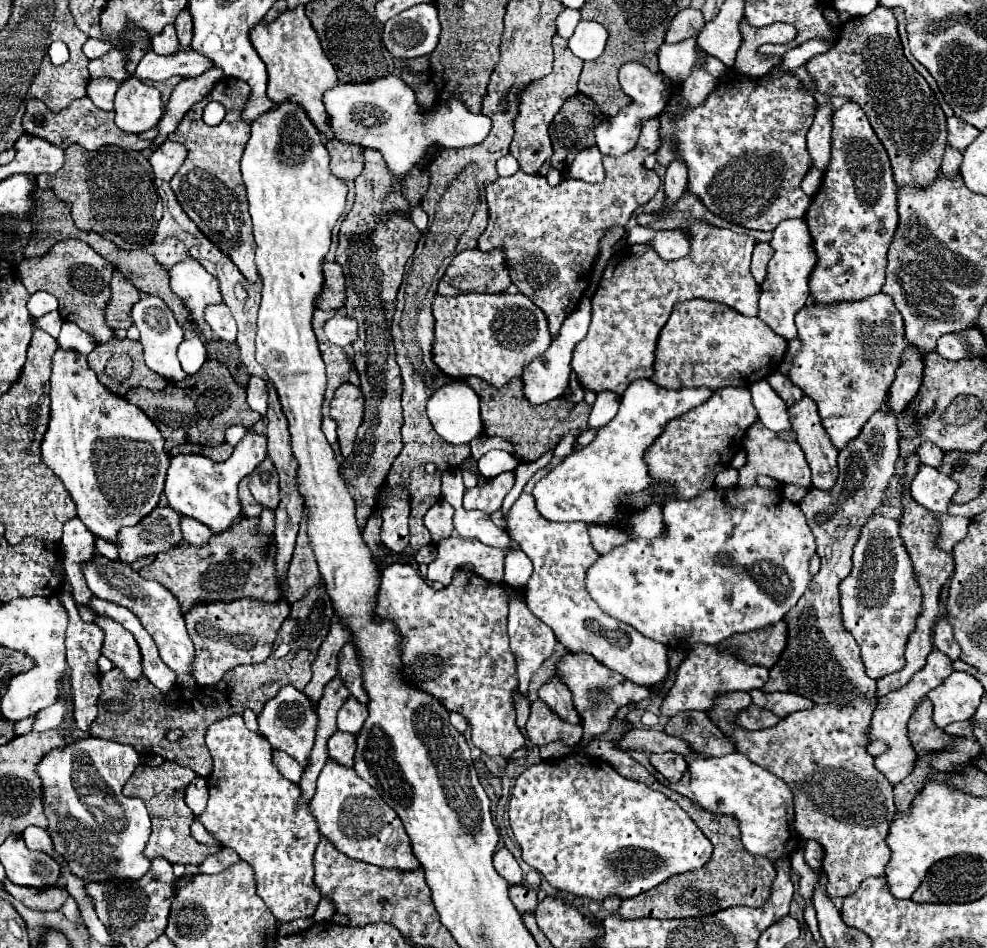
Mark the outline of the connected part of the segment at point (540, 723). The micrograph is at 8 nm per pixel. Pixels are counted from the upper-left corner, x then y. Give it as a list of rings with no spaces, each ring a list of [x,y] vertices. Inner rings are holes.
[[[535,700],[531,704],[531,716],[525,728],[535,746],[543,746],[553,740],[565,740],[566,745],[575,746],[583,736],[581,724],[569,724],[567,720],[561,720],[555,712],[549,712],[549,706],[543,700]]]

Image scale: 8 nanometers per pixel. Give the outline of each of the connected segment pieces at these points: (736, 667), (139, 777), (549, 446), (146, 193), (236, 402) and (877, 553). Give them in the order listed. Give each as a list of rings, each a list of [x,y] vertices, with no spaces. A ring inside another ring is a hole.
[[[697,644],[687,652],[687,658],[677,668],[675,682],[663,698],[661,714],[671,718],[685,710],[709,712],[709,708],[713,708],[713,704],[715,704],[717,694],[737,692],[737,690],[749,692],[755,688],[763,688],[763,684],[767,682],[767,676],[769,676],[769,670],[765,666],[749,666],[749,664],[737,660],[735,656],[731,656],[729,652],[717,652],[715,646]]]
[[[165,760],[161,766],[141,764],[133,772],[133,776],[127,780],[127,784],[123,786],[125,796],[141,798],[147,804],[147,810],[149,810],[149,816],[153,822],[153,830],[151,830],[149,842],[145,846],[145,858],[151,860],[155,856],[161,856],[161,858],[169,860],[171,864],[179,862],[185,866],[189,866],[189,864],[199,866],[207,856],[219,852],[219,846],[199,844],[189,832],[189,826],[195,820],[195,816],[193,816],[193,810],[185,804],[185,788],[195,778],[197,778],[197,772],[193,772],[191,768]]]
[[[469,376],[467,384],[481,398],[481,418],[485,424],[485,434],[509,440],[513,444],[515,458],[521,462],[533,462],[545,452],[553,450],[565,434],[573,432],[579,436],[581,432],[589,430],[587,420],[591,414],[591,406],[585,400],[573,404],[565,400],[565,396],[559,396],[549,404],[529,404],[529,400],[525,400],[525,394],[521,392],[521,378],[513,378],[505,388],[493,388],[477,376]]]
[[[79,144],[65,148],[65,164],[59,172],[39,174],[37,188],[49,188],[71,208],[73,222],[81,230],[93,230],[113,240],[121,250],[145,248],[153,240],[163,206],[153,184],[149,160],[143,152],[105,146],[97,152],[85,152]]]
[[[205,362],[201,372],[185,378],[183,382],[169,382],[165,390],[153,392],[147,388],[131,388],[125,398],[139,406],[153,424],[161,430],[165,438],[165,450],[169,452],[173,446],[183,442],[195,442],[203,446],[219,446],[225,442],[225,430],[229,426],[253,426],[259,422],[261,414],[249,408],[245,402],[245,388],[237,386],[227,372],[227,368],[219,362]],[[165,390],[185,390],[185,394],[169,396]]]
[[[879,512],[869,516],[867,524],[861,528],[861,536],[853,548],[853,568],[851,574],[839,584],[841,594],[841,620],[847,632],[857,640],[861,648],[861,658],[865,670],[871,678],[883,678],[891,672],[897,672],[905,666],[905,644],[909,634],[917,626],[917,616],[921,614],[921,588],[917,586],[917,576],[913,572],[913,562],[909,560],[907,548],[903,546],[899,534],[899,520],[891,520]]]

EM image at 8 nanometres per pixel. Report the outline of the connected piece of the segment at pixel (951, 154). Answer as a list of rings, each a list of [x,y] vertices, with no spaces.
[[[945,148],[945,156],[943,156],[943,164],[941,164],[941,174],[945,178],[957,178],[959,176],[959,166],[961,166],[961,152],[955,148]]]

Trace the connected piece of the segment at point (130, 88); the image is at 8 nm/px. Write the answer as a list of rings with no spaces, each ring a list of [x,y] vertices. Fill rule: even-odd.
[[[135,76],[123,80],[115,94],[115,124],[133,134],[153,128],[163,116],[159,90]]]

